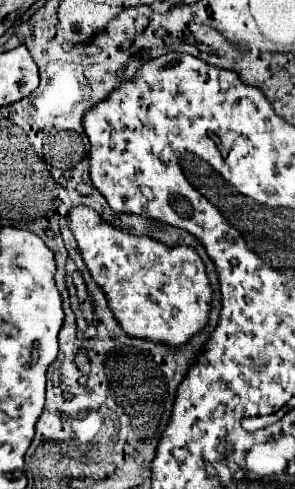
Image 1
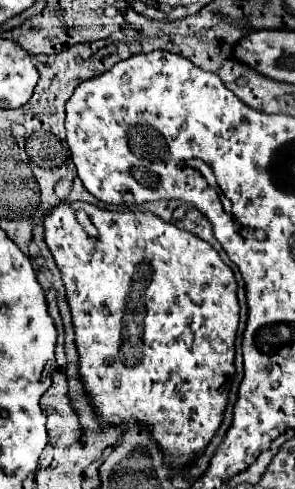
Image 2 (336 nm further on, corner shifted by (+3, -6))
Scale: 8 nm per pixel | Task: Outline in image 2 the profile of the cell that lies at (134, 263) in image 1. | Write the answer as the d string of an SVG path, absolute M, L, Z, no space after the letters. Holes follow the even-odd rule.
M60 203L44 217L44 239L52 251L52 257L62 273L62 281L66 287L66 299L72 309L72 323L76 329L76 345L80 353L80 377L84 381L86 391L92 395L92 405L96 413L106 423L122 423L128 419L138 419L152 429L152 439L164 449L164 459L174 463L176 467L188 465L212 439L214 431L222 423L222 413L226 407L226 389L224 381L234 375L234 339L238 329L238 299L236 299L236 279L230 267L220 259L212 245L202 241L200 237L180 231L176 225L162 221L152 213L130 213L130 211L106 211L98 209L90 203ZM78 211L86 211L92 225L96 227L96 235L90 235L76 219Z

